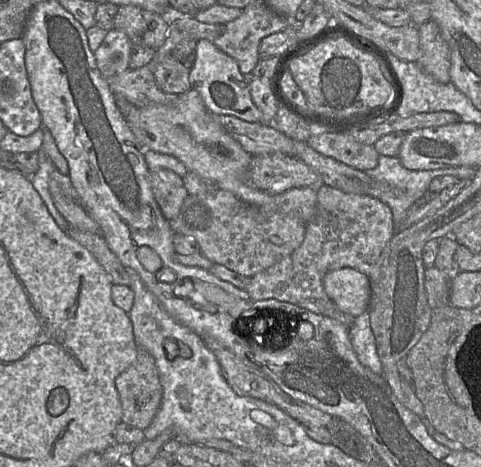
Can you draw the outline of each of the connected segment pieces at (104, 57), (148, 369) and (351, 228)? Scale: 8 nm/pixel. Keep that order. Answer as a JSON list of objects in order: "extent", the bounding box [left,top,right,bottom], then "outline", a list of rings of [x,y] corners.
[{"extent":[95,28,133,79],"outline":[[[113,28],[95,51],[96,64],[107,79],[130,69],[130,54],[133,44],[122,31]]]},{"extent":[115,348,163,429],"outline":[[[138,348],[136,360],[118,375],[115,386],[122,407],[121,420],[146,429],[156,416],[163,395],[154,357]]]},{"extent":[244,185,395,328],"outline":[[[322,185],[317,190],[316,212],[305,225],[305,238],[302,244],[289,256],[252,276],[244,290],[255,300],[277,299],[289,302],[313,313],[338,320],[350,328],[355,317],[342,312],[328,297],[323,286],[323,278],[328,272],[344,267],[354,268],[369,277],[384,247],[395,234],[393,214],[386,203],[372,196],[345,193],[327,185]]]}]

